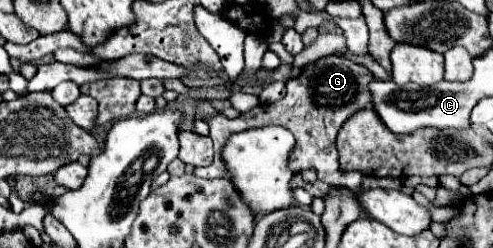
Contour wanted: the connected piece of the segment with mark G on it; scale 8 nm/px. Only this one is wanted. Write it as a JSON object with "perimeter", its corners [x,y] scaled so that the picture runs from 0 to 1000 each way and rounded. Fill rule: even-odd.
{"perimeter":[[[694,218],[653,226],[649,242],[625,258],[609,306],[588,315],[580,331],[580,387],[568,395],[564,411],[527,419],[519,444],[487,460],[475,480],[454,476],[450,460],[426,476],[422,508],[426,508],[426,556],[434,573],[434,613],[450,621],[450,589],[475,532],[495,532],[507,516],[535,516],[535,508],[576,508],[600,556],[600,581],[584,637],[584,669],[596,677],[596,694],[637,677],[653,734],[669,750],[702,750],[714,770],[724,770],[738,706],[726,690],[704,702],[690,694],[677,565],[690,508],[714,460],[755,419],[755,371],[746,355],[751,331],[759,331],[759,298],[742,266],[714,250]]]}

